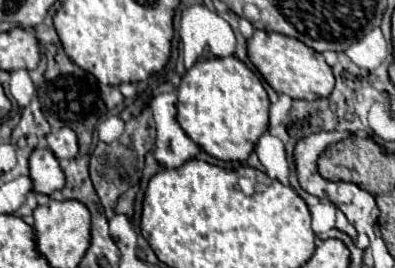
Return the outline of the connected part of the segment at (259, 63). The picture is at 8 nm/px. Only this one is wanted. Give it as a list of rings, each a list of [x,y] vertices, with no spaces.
[[[256,30],[252,38],[246,40],[246,44],[248,44],[250,62],[278,94],[286,94],[290,98],[300,98],[300,100],[316,100],[316,98],[328,98],[328,94],[332,92],[334,76],[330,66],[324,62],[322,54],[308,48],[300,40],[288,38],[278,32]]]

